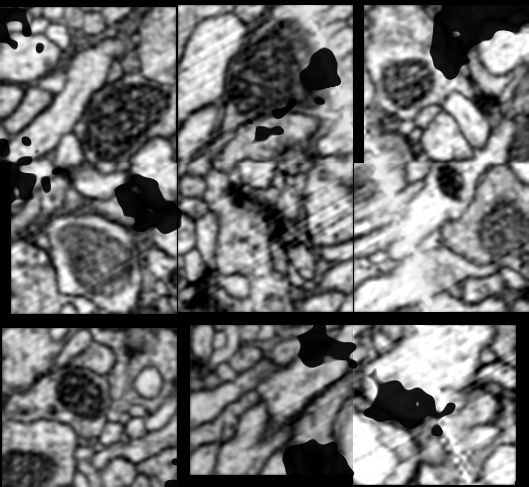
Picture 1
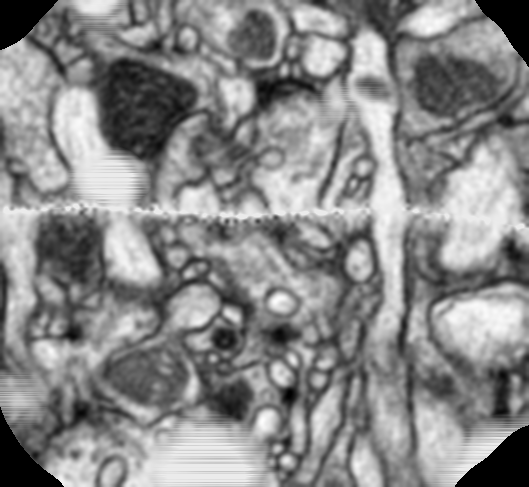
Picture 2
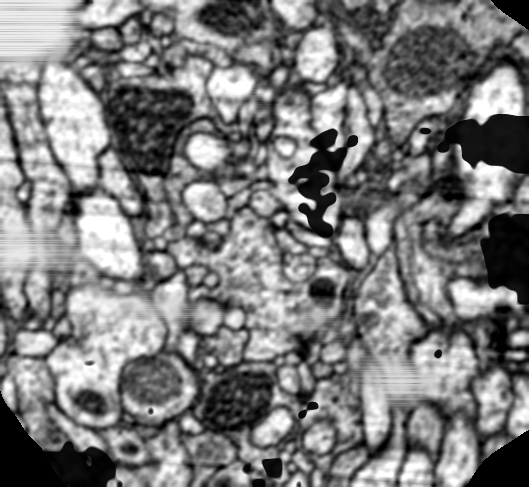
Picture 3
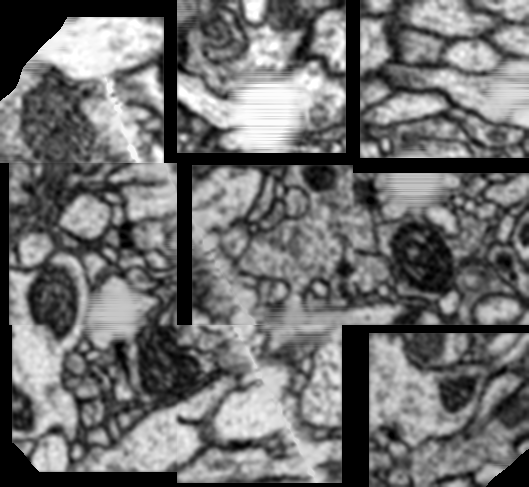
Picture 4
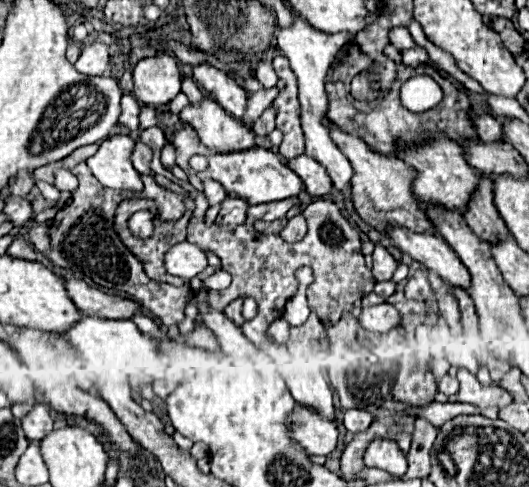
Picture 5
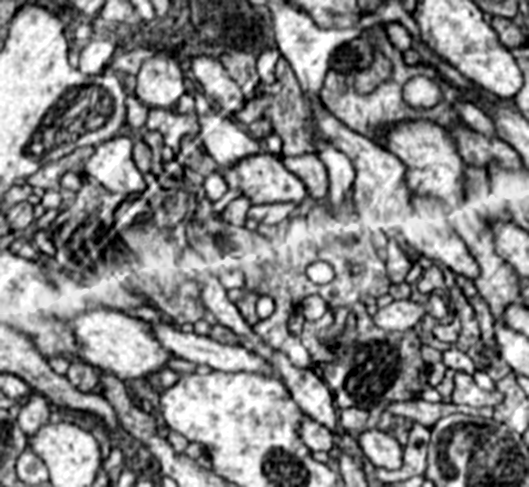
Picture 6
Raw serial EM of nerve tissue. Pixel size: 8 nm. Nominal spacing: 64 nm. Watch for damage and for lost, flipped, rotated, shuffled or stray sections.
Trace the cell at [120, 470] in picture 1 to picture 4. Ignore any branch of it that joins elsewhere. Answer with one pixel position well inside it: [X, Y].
[508, 196]

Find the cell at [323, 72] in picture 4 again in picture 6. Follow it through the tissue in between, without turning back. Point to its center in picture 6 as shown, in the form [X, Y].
[381, 189]

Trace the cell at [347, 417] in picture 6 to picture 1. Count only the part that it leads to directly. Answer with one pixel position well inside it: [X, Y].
[80, 341]

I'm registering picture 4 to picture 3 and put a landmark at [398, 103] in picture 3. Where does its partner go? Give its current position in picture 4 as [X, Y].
[102, 148]

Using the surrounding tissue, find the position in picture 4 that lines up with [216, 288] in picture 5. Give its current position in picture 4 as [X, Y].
[282, 299]

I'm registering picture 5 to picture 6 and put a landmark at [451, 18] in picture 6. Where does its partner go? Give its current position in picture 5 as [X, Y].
[449, 17]

